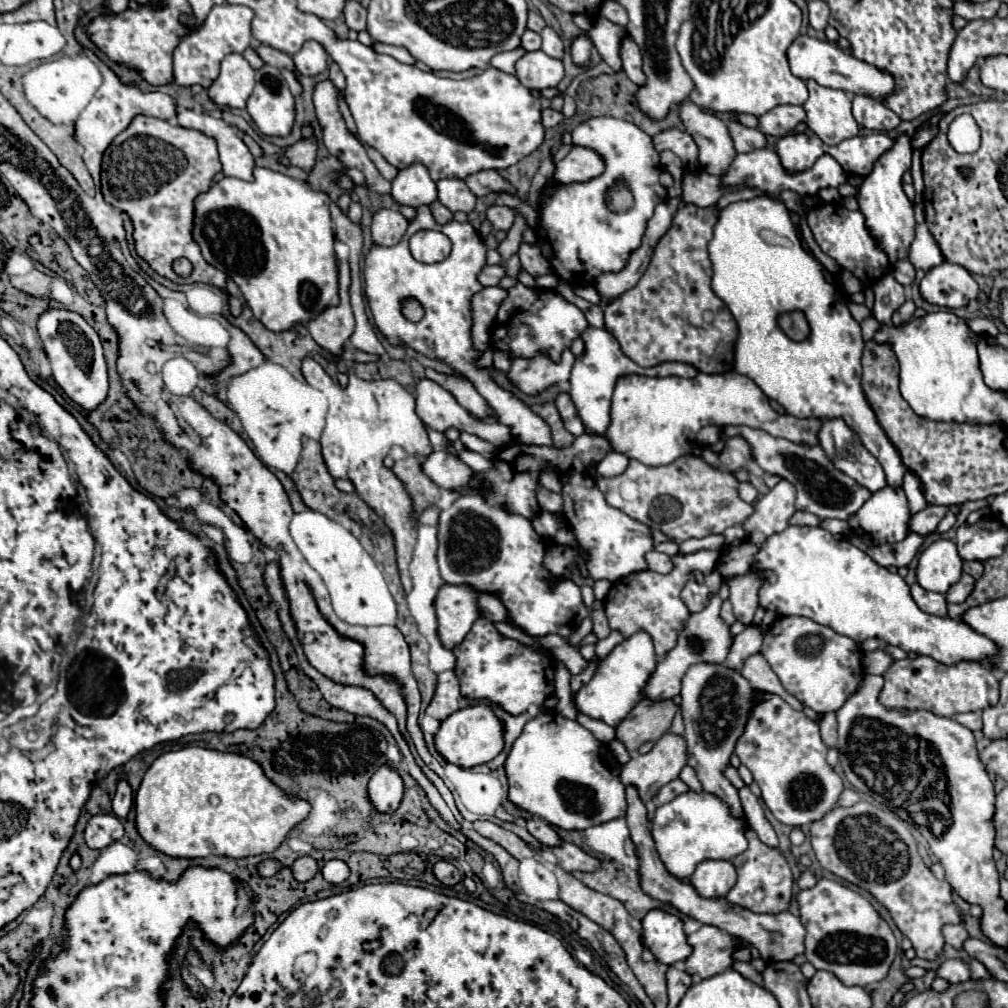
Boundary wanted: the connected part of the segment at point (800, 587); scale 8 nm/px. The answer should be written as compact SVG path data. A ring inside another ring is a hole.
M788 526L784 532L770 536L760 550L750 542L742 542L742 546L722 554L716 570L728 578L746 574L752 562L756 562L758 568L776 572L776 582L764 584L758 598L762 608L778 616L812 618L860 644L876 636L886 644L930 656L946 666L954 666L962 660L990 664L990 660L1000 654L1000 648L990 638L978 634L966 622L922 612L912 600L908 584L898 574L876 564L844 536L830 534L822 528Z

